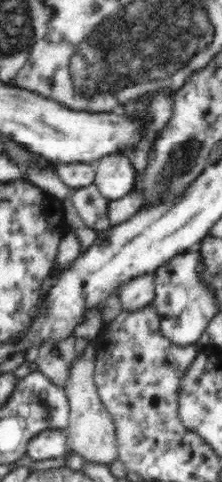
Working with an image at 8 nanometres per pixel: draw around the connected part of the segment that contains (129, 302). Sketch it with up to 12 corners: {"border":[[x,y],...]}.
{"border":[[155,273],[132,278],[117,290],[121,306],[143,308],[156,297]]}

